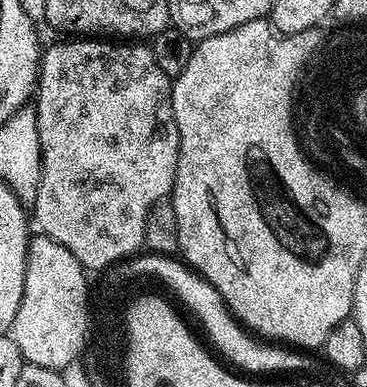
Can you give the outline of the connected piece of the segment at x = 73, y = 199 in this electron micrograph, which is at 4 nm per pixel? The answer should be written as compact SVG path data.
M68 37L65 43L52 43L43 48L40 57L40 68L38 70L38 82L34 87L34 110L36 113L36 128L38 129L38 141L40 142L40 180L38 181L38 193L34 197L34 201L30 205L30 215L38 226L39 234L48 235L54 241L58 241L58 245L62 245L66 249L70 249L70 253L74 253L74 257L89 272L104 271L109 269L115 263L122 262L124 259L133 258L144 247L144 234L146 233L146 217L150 213L150 209L154 209L159 203L165 202L171 196L172 186L174 185L174 177L178 169L178 157L180 156L180 138L178 137L178 125L174 121L174 109L172 108L172 80L166 73L162 73L162 68L158 66L158 61L154 61L154 53L151 46L144 41L105 41L100 37Z

